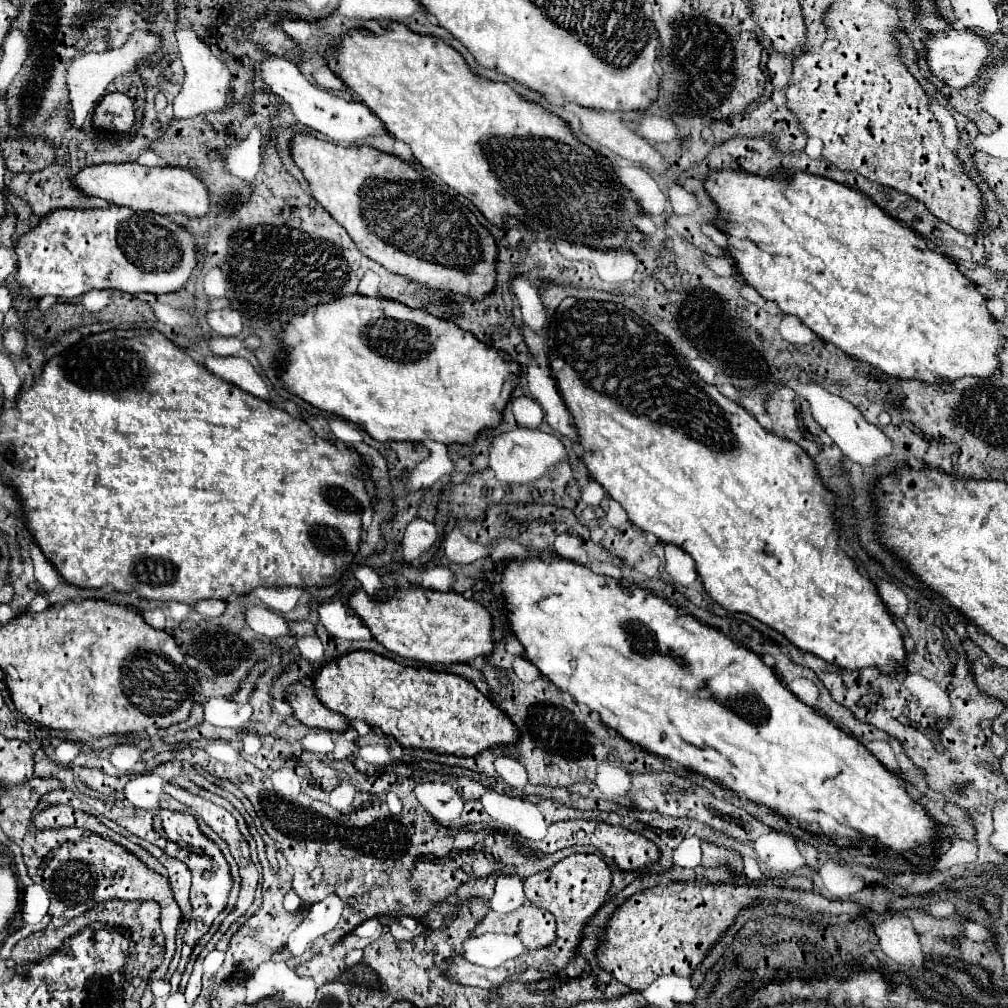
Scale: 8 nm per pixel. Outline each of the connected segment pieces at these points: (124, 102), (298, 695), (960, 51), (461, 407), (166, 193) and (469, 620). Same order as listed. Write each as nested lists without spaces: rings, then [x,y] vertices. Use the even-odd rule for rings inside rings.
[[[109,93],[95,107],[93,123],[99,129],[121,133],[121,131],[127,131],[133,125],[133,121],[135,121],[133,103],[123,93]]]
[[[301,683],[289,685],[285,689],[285,699],[293,711],[293,717],[307,727],[317,727],[337,733],[343,733],[349,727],[343,715],[333,713],[317,699],[311,685],[301,685]]]
[[[969,29],[937,31],[931,37],[927,37],[923,41],[923,45],[925,45],[925,53],[927,53],[929,71],[937,79],[941,79],[943,83],[947,83],[949,87],[955,87],[955,89],[971,85],[975,81],[977,73],[995,57],[993,45],[987,39],[983,39],[983,37],[977,37]]]
[[[349,295],[343,299],[335,299],[331,303],[321,303],[315,305],[299,315],[295,315],[291,321],[285,323],[283,333],[281,333],[281,341],[283,341],[283,349],[285,349],[285,361],[281,365],[281,373],[279,379],[283,383],[283,387],[301,397],[303,401],[311,403],[313,407],[321,409],[321,411],[329,411],[335,413],[359,427],[363,427],[373,439],[377,441],[425,441],[425,439],[433,439],[445,445],[451,443],[473,443],[479,435],[479,431],[487,429],[487,427],[497,427],[503,419],[503,409],[509,401],[509,395],[513,391],[513,387],[519,383],[519,365],[513,361],[505,361],[493,347],[477,341],[471,333],[455,327],[455,323],[451,321],[443,321],[439,317],[427,315],[425,311],[419,309],[411,309],[405,307],[403,303],[397,301],[389,301],[389,299],[379,299],[379,297],[365,297],[365,295]]]
[[[101,163],[83,167],[71,175],[71,185],[87,197],[99,197],[107,203],[129,207],[133,211],[155,211],[159,215],[179,213],[187,217],[207,215],[209,193],[207,187],[187,169],[179,167],[143,167],[137,163]]]
[[[397,587],[397,591],[393,593],[393,597],[383,599],[375,599],[371,595],[367,595],[363,589],[353,591],[353,595],[349,597],[349,607],[357,613],[357,617],[371,629],[373,637],[391,653],[403,657],[403,659],[413,659],[413,661],[421,661],[421,663],[465,663],[467,659],[473,657],[485,657],[493,651],[493,637],[491,637],[491,615],[485,607],[481,607],[477,601],[473,599],[465,599],[459,593],[453,591],[431,591],[431,589],[423,589],[423,587]]]

